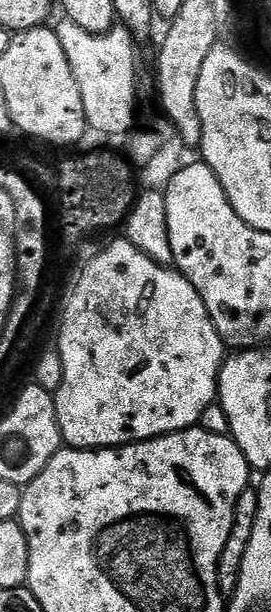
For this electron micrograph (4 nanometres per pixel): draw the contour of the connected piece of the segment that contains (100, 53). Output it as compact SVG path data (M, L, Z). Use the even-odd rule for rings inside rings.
M63 17L60 20L53 30L57 33L57 41L61 41L61 49L65 49L77 89L81 89L81 105L85 105L88 128L103 135L126 136L136 126L135 102L139 99L139 55L135 52L135 36L122 25L94 35L89 29L81 29L72 19Z

